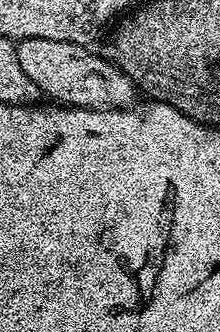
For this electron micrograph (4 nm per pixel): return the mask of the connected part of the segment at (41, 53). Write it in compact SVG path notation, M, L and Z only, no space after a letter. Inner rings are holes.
M28 38L17 41L20 70L36 82L43 97L72 108L112 110L128 108L135 103L136 89L128 74L124 74L105 55L97 56L85 44L56 42L52 38Z

